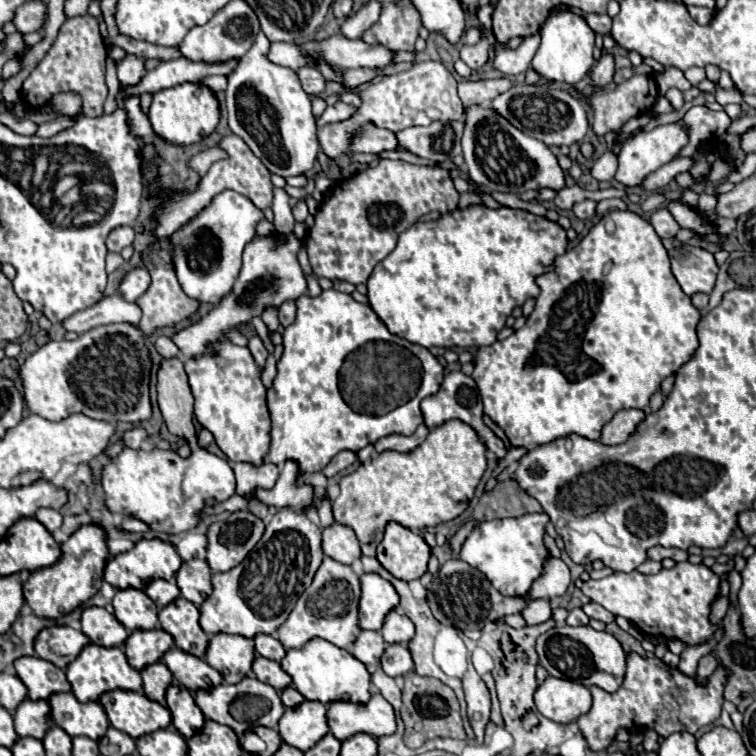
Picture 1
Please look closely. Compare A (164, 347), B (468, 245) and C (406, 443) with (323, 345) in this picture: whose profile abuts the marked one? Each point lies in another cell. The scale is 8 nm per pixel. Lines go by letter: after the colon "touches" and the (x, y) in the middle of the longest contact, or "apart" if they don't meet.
A: apart
B: touches (391, 332)
C: touches (395, 434)

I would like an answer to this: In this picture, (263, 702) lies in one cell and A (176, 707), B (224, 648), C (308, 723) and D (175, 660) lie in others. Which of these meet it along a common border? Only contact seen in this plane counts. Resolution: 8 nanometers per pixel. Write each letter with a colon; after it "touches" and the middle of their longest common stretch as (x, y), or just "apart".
A: touches (198, 707)
B: touches (239, 682)
C: touches (279, 719)
D: touches (209, 689)

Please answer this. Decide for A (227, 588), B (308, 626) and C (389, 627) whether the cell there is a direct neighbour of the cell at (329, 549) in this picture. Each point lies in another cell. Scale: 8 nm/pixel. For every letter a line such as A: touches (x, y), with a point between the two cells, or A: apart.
A: touches (320, 542)
B: touches (339, 561)
C: apart

